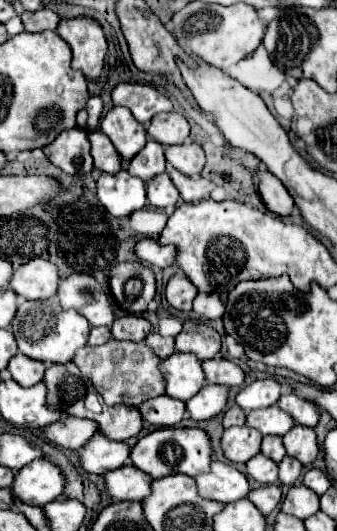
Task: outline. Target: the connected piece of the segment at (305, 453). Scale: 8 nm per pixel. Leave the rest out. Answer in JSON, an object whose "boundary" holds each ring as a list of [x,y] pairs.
{"boundary":[[[294,426],[290,432],[286,432],[282,440],[284,440],[284,448],[288,456],[300,460],[304,466],[314,462],[318,454],[318,442],[316,442],[316,434],[312,428]]]}

